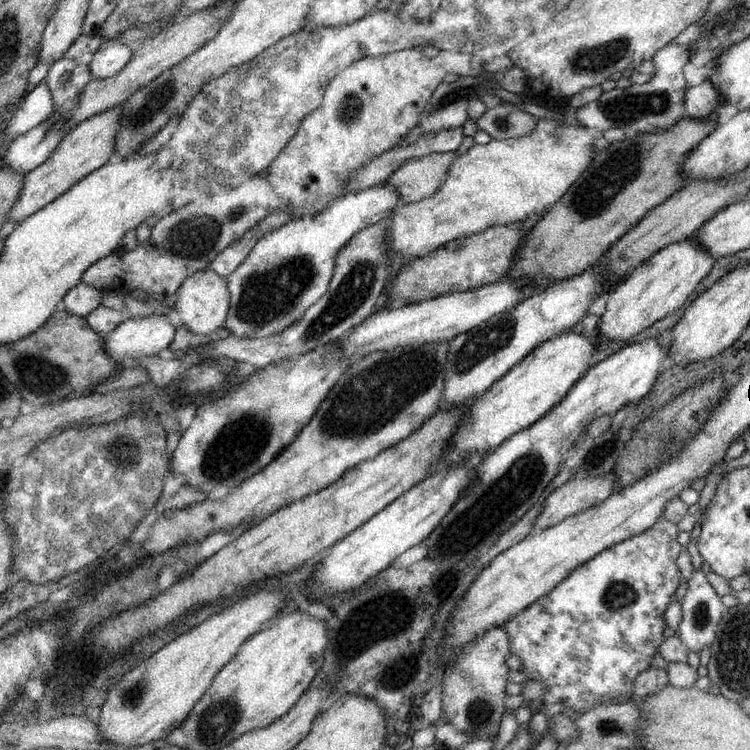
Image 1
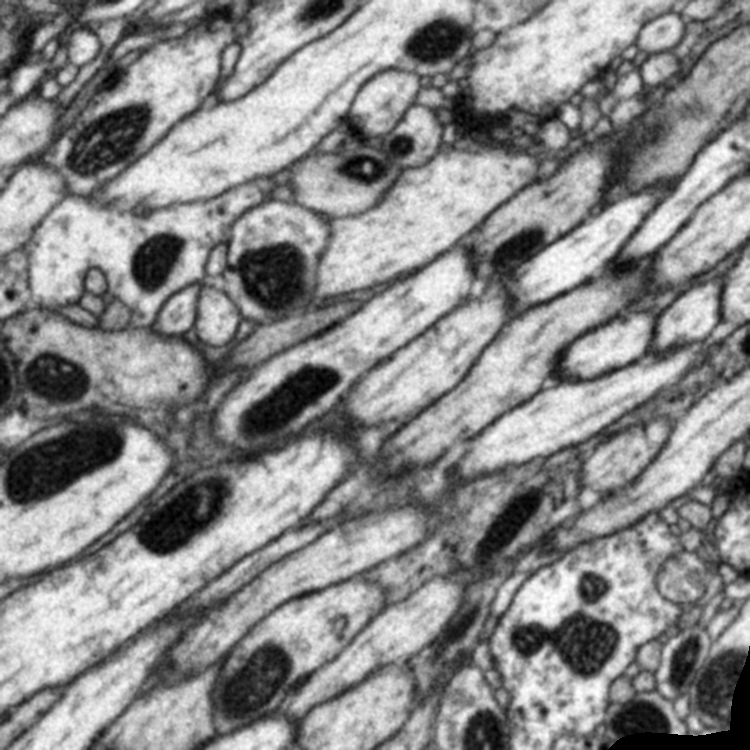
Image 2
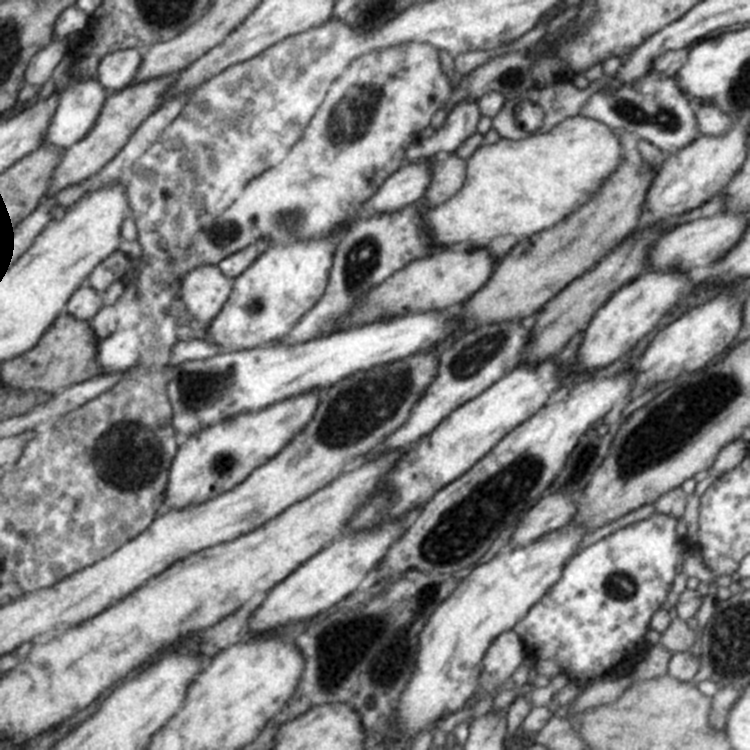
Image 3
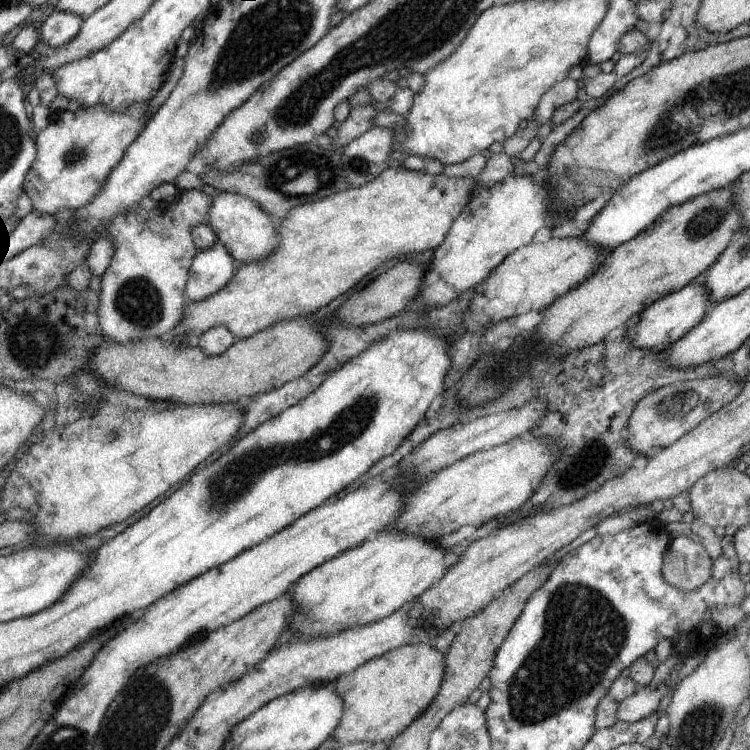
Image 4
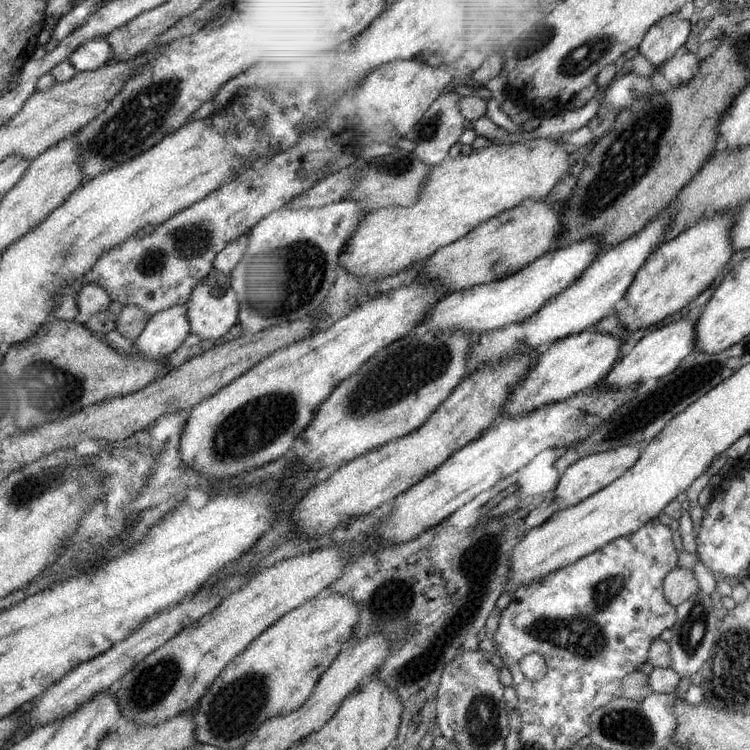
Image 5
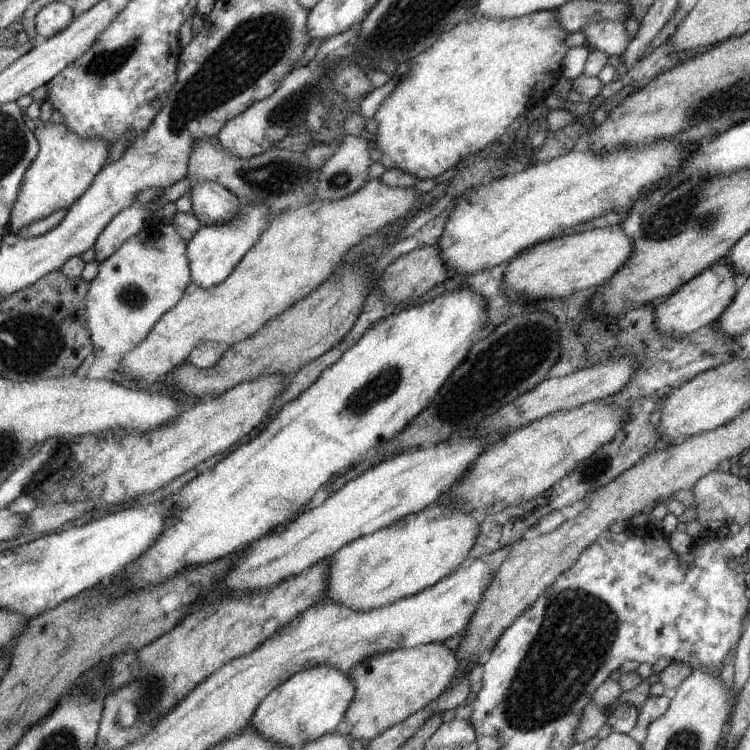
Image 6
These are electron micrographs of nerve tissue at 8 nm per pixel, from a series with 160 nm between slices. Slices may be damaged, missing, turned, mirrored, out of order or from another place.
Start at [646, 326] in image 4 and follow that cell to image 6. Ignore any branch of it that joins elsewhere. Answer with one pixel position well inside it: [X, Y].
[700, 301]

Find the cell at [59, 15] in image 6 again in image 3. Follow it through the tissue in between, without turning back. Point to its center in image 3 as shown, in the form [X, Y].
[116, 70]

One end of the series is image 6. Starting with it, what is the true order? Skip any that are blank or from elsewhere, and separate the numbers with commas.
6, 4, 2, 5, 1, 3

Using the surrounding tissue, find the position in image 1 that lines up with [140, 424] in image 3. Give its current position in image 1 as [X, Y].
[137, 420]

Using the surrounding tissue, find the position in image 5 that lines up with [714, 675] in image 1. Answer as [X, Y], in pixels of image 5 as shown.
[707, 676]

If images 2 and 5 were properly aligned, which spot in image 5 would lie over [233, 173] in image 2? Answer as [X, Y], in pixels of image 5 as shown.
[239, 170]

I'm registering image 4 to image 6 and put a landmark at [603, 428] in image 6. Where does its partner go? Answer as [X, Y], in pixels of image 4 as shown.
[603, 428]

